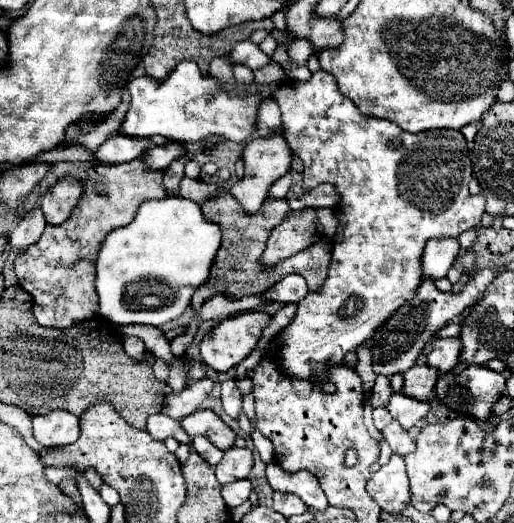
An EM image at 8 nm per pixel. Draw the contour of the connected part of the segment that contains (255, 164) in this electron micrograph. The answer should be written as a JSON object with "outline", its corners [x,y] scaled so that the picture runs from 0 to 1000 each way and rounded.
{"outline":[[[523,254],[519,262],[504,262],[504,266],[492,266],[481,273],[477,289],[473,289],[473,308],[477,308],[477,338],[465,342],[446,365],[449,373],[473,392],[473,403],[477,407],[500,407],[512,392],[512,384],[519,380],[519,365],[523,365],[523,354],[551,338],[554,331],[562,331],[566,323],[566,308],[570,308],[570,289],[554,266],[551,254]]]}

